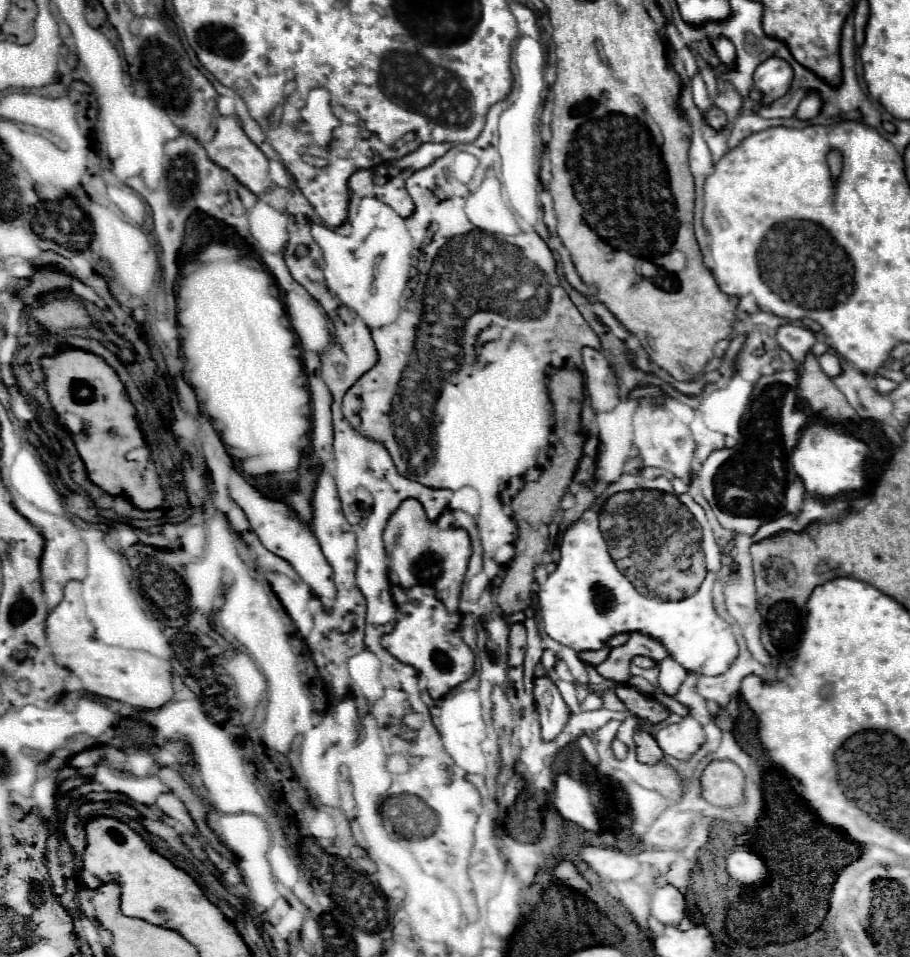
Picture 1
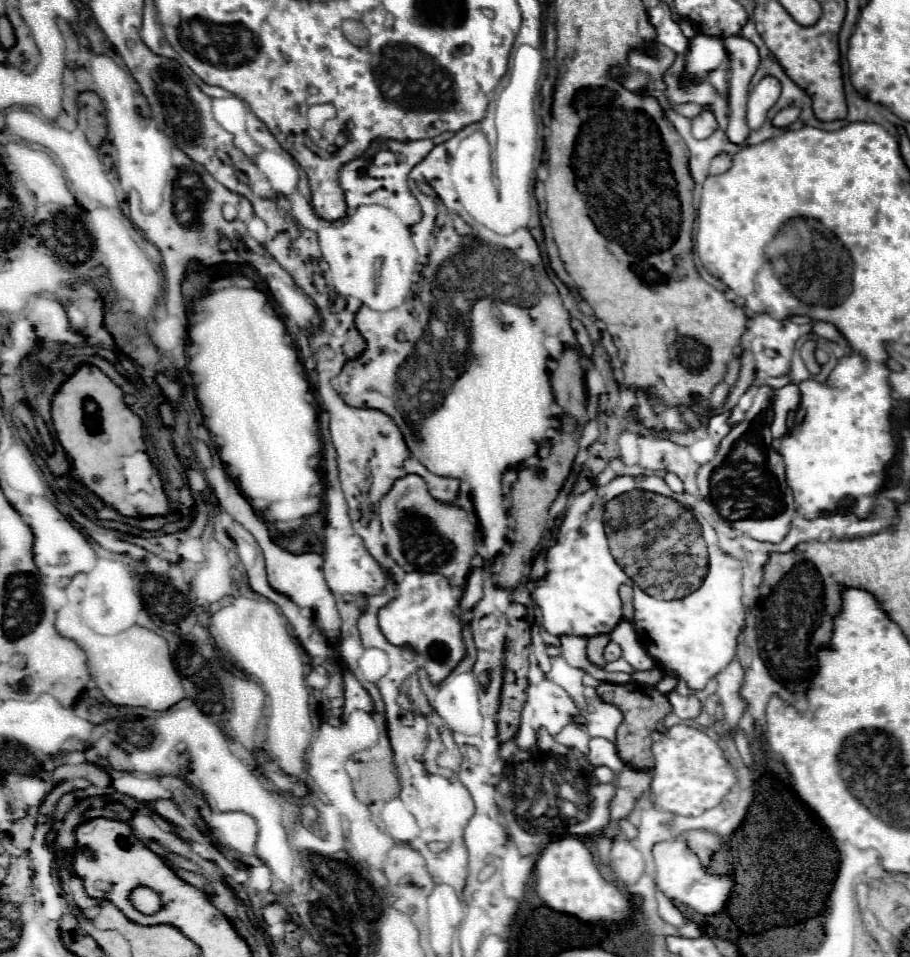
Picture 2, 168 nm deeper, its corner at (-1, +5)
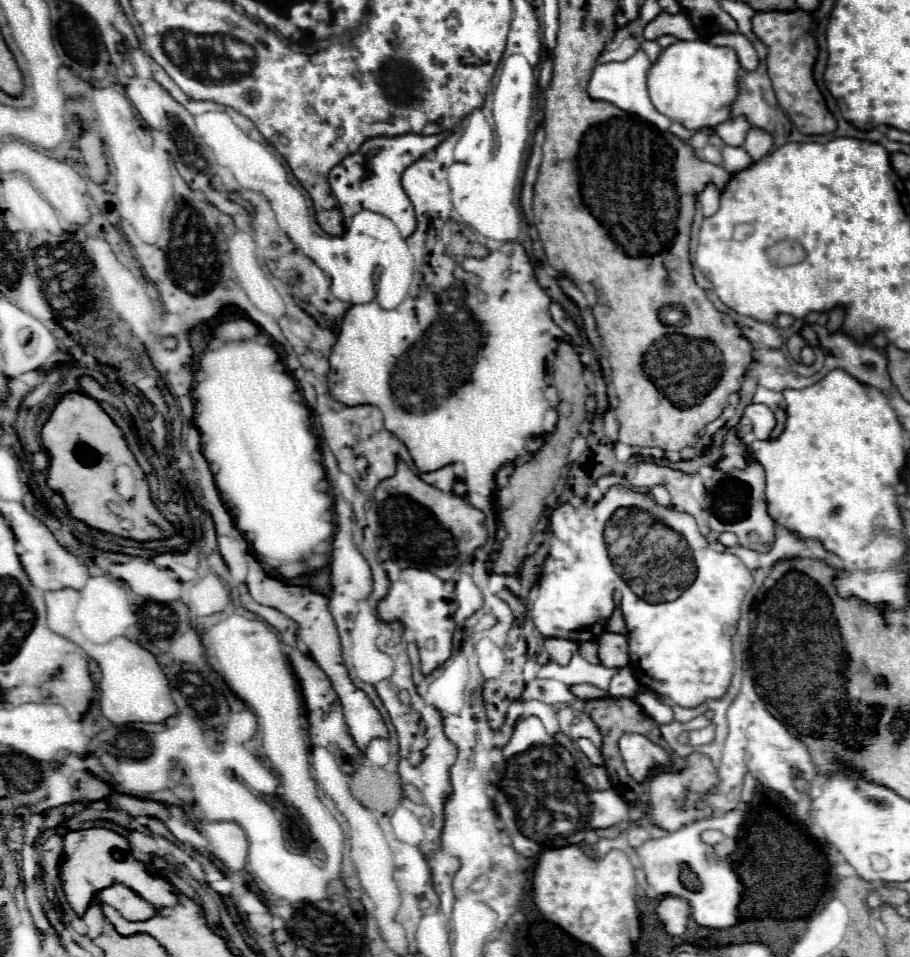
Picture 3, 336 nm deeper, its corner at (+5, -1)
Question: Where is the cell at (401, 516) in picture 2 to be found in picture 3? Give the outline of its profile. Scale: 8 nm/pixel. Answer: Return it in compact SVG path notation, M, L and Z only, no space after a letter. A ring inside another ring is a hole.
M403 459L397 461L397 473L383 479L375 489L381 533L389 543L391 559L401 567L421 567L433 571L443 581L455 577L459 565L487 541L485 513L475 509L455 493L439 491L413 473Z

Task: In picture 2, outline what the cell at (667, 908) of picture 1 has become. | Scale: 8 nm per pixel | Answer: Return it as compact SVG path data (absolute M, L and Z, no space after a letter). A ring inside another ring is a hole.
M675 839L675 841L663 841L653 847L653 857L657 863L657 873L655 873L655 883L659 891L663 891L669 899L687 903L699 913L713 915L719 913L731 893L733 879L731 877L719 877L713 873L707 873L707 867L701 867L699 857L689 851L685 841Z

